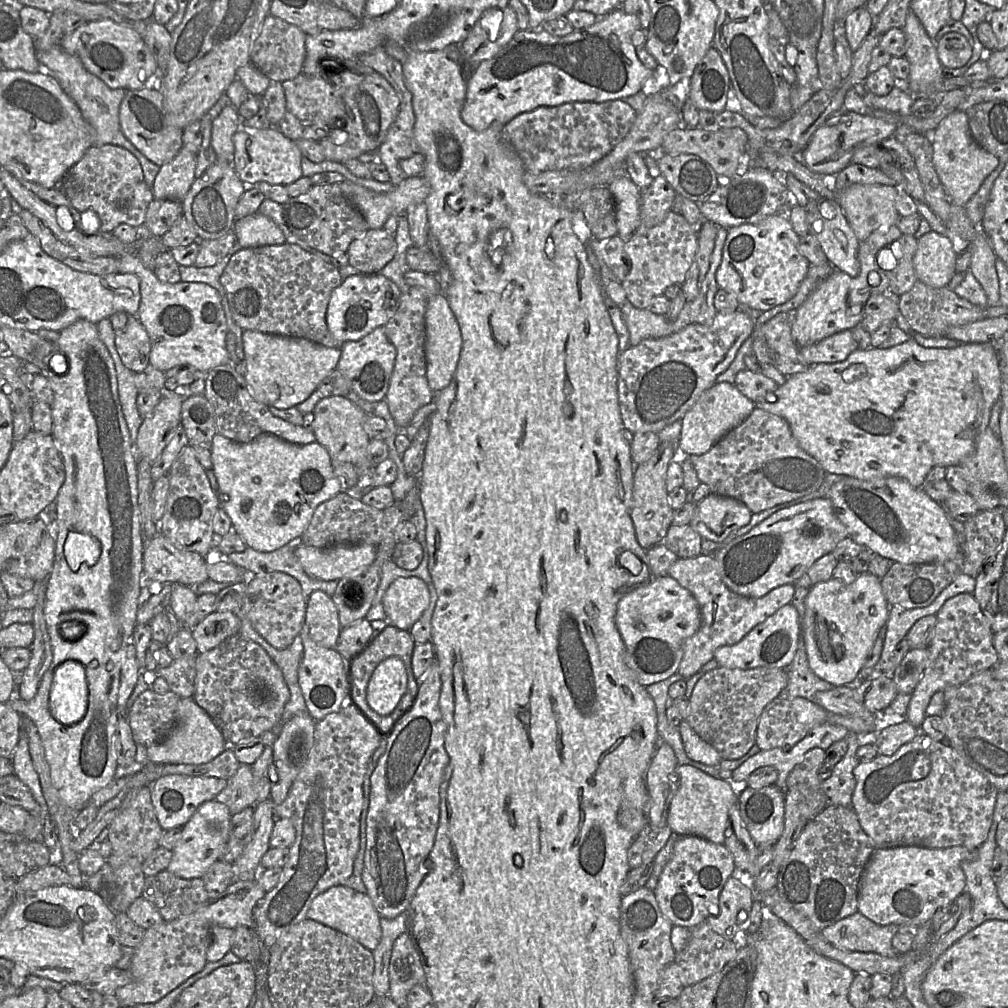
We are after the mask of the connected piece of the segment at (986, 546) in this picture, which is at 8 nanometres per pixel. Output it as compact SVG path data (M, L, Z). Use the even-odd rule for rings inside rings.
M1002 509L980 510L964 523L962 572L976 578L987 561L998 552L1006 525Z

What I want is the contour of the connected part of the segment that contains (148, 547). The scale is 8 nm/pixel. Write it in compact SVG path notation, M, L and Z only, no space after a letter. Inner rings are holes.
M158 532L152 539L145 541L143 552L143 574L155 584L183 584L189 587L209 579L206 560L196 552L175 547L165 536Z

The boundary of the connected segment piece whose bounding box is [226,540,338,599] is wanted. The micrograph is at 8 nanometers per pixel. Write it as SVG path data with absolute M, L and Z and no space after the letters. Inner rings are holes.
M291 540L272 552L260 552L247 546L244 552L232 553L226 557L228 562L255 575L283 572L292 576L299 582L306 599L315 591L322 591L332 596L338 581L320 580L306 574L295 554L296 547L301 543L302 540Z

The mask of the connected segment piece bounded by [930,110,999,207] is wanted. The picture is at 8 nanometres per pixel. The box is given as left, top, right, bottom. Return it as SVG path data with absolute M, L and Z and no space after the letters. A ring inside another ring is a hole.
M955 110L946 116L930 135L933 165L951 202L965 207L985 179L996 169L999 160L981 148L973 139L966 112Z

